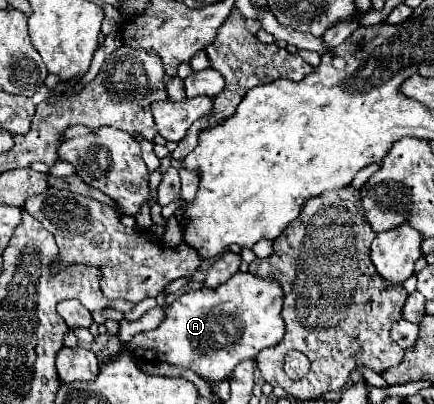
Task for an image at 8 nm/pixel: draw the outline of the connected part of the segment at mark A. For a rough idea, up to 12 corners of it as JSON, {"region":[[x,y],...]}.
{"region":[[237,272],[127,348],[209,388],[285,334],[275,280]]}

